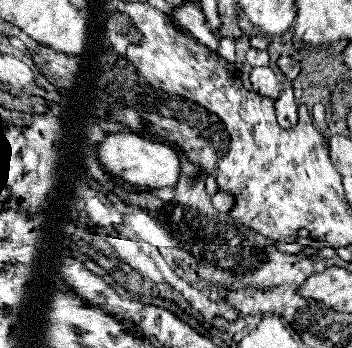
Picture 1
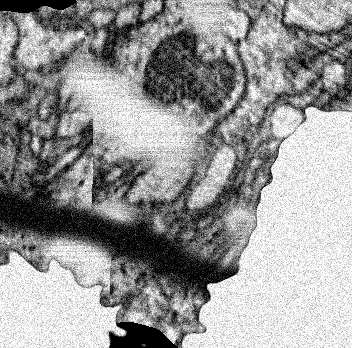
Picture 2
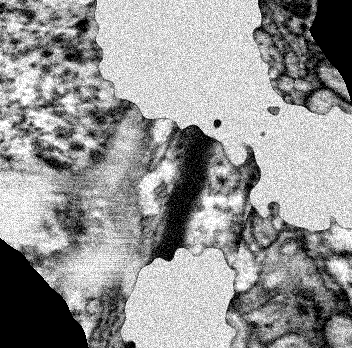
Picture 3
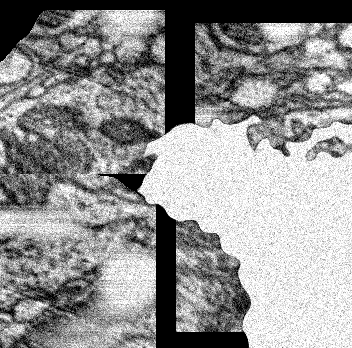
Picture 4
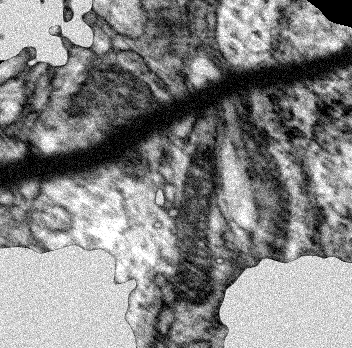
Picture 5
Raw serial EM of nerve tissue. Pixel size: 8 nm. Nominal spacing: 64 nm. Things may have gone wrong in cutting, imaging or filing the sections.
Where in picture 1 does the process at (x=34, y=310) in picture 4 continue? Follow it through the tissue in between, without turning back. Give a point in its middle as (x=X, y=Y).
(x=223, y=203)

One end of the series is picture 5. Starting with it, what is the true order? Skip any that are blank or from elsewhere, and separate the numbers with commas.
5, 1, 4, 3, 2

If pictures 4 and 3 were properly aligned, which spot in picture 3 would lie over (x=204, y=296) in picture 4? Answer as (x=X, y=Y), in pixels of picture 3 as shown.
(x=72, y=133)

